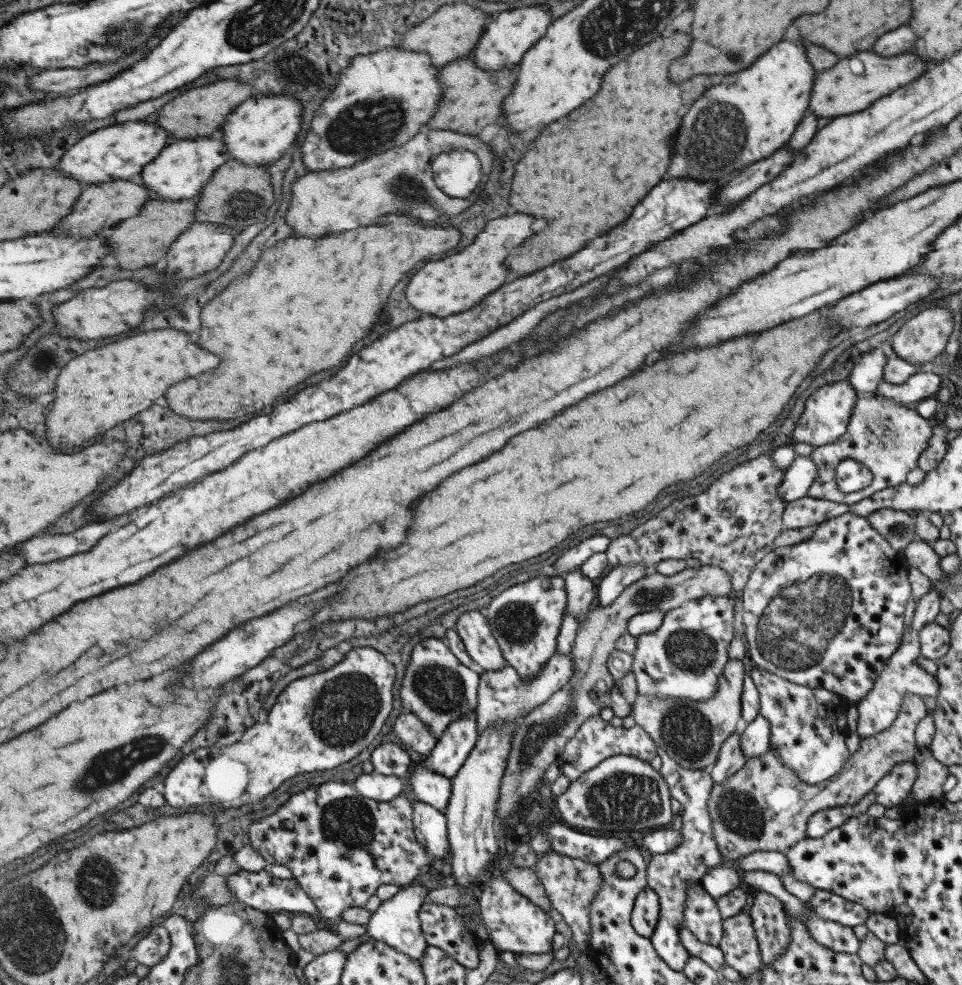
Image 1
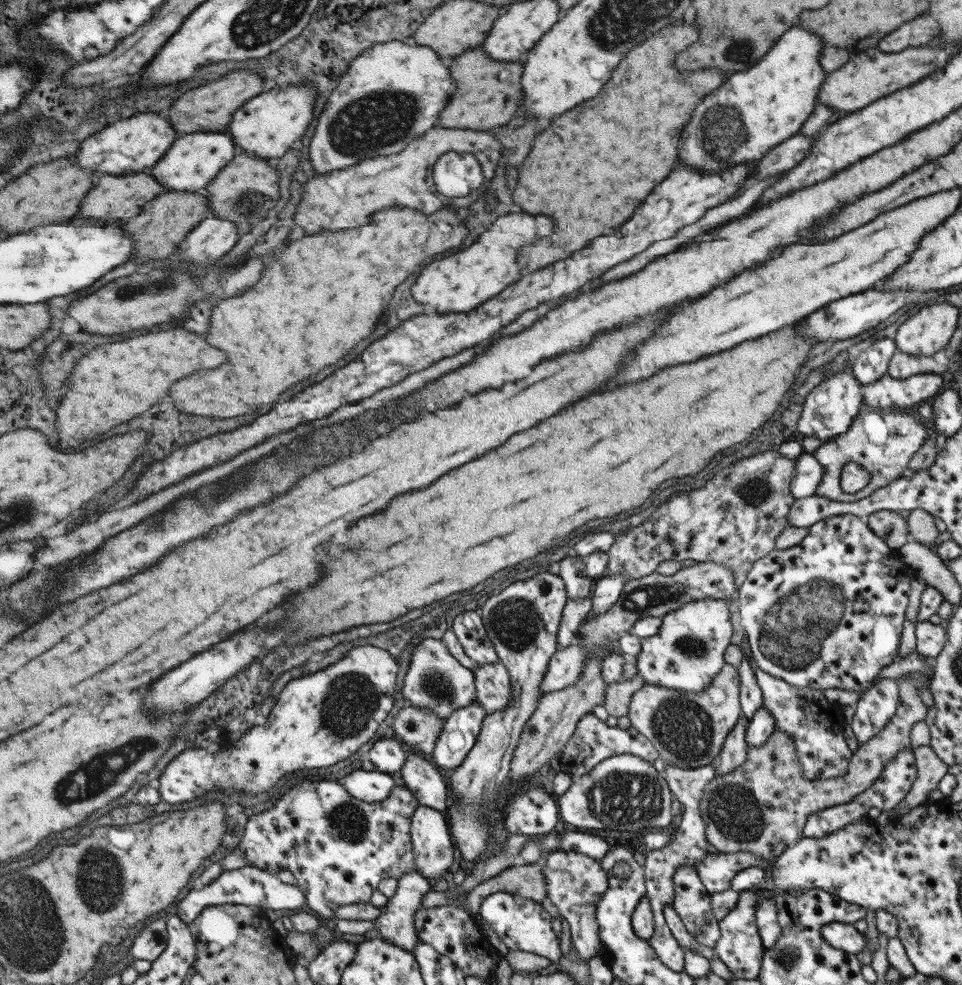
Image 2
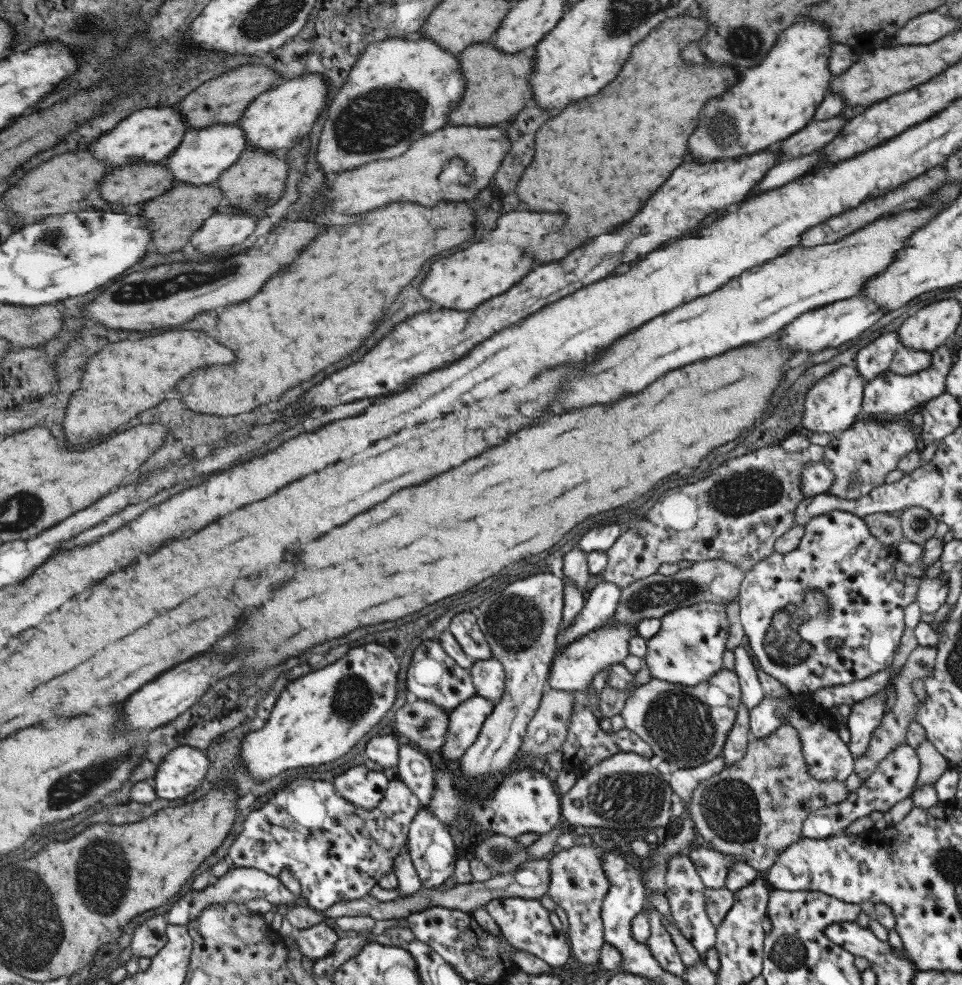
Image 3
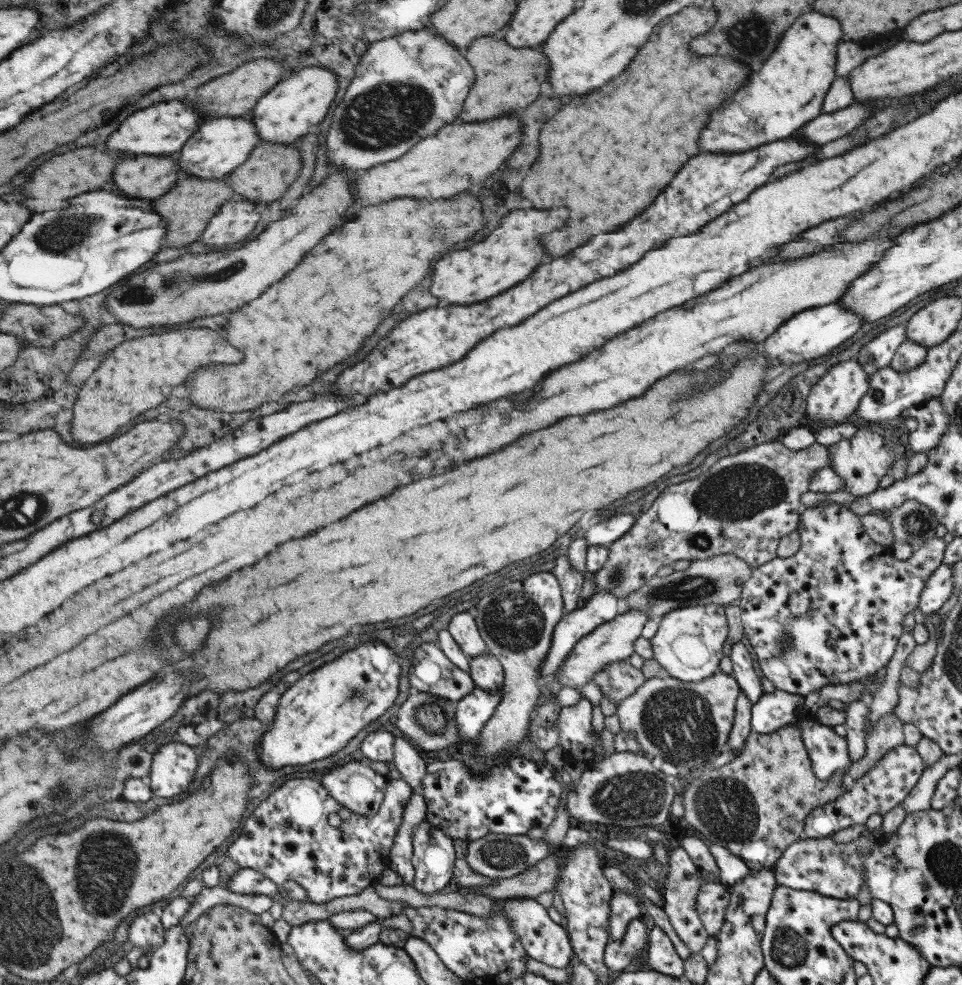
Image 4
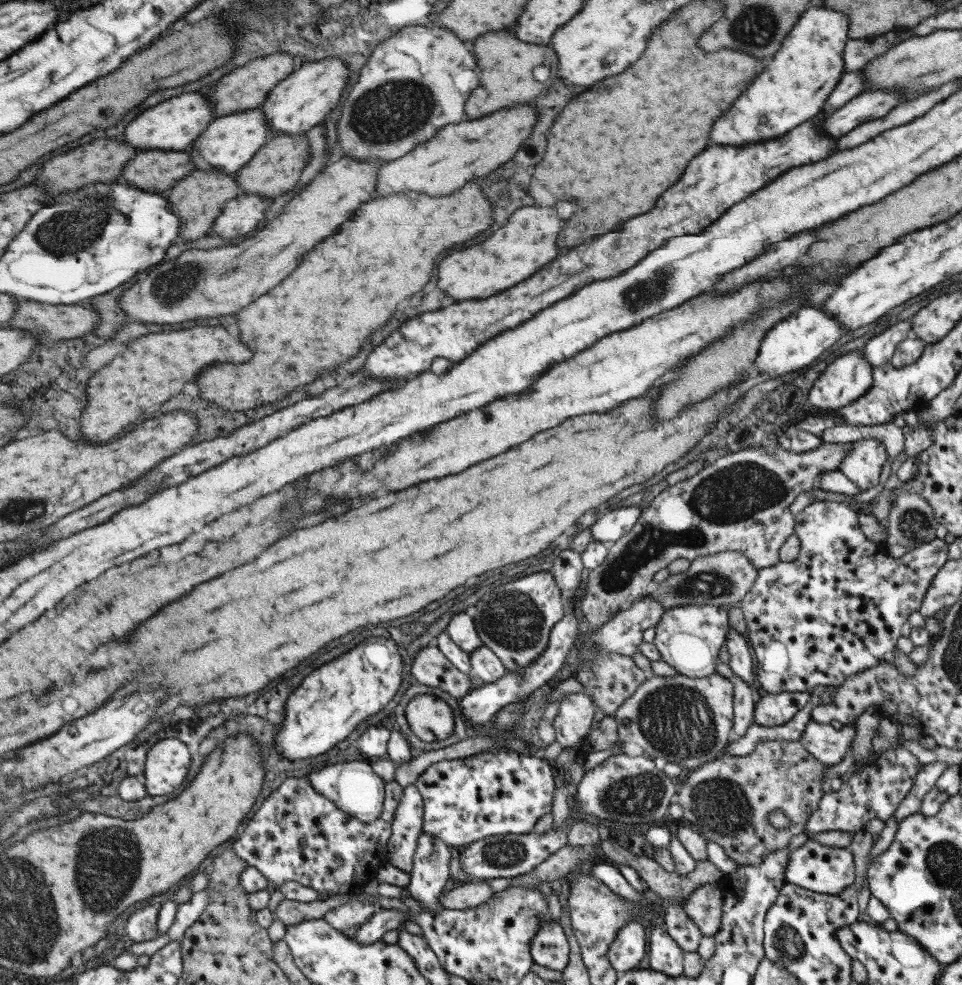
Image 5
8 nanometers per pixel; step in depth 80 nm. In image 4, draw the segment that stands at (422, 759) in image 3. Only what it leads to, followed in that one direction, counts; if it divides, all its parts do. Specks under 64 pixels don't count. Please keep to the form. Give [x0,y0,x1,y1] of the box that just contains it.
[392,737,426,794]

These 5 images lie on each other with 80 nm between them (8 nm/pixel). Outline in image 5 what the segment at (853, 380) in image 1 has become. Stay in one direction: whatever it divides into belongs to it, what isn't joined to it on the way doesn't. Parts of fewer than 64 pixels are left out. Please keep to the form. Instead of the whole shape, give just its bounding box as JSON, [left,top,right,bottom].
[861,319,911,367]

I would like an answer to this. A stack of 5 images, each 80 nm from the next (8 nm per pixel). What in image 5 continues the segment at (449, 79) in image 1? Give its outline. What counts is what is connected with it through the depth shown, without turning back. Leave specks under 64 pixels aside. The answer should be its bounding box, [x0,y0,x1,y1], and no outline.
[464,29,559,120]

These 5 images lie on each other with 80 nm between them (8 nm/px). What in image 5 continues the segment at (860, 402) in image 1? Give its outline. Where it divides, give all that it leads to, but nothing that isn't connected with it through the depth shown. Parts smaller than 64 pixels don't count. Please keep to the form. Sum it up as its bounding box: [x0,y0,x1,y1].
[837,438,887,492]

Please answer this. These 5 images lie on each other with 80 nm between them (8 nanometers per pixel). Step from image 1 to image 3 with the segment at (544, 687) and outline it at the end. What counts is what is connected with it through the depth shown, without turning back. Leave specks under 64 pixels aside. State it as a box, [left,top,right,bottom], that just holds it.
[467,626,636,704]

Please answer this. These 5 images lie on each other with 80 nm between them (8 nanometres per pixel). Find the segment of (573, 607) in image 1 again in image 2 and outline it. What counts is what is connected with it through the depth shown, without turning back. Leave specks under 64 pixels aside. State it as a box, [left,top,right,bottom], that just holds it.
[558,556,591,600]

